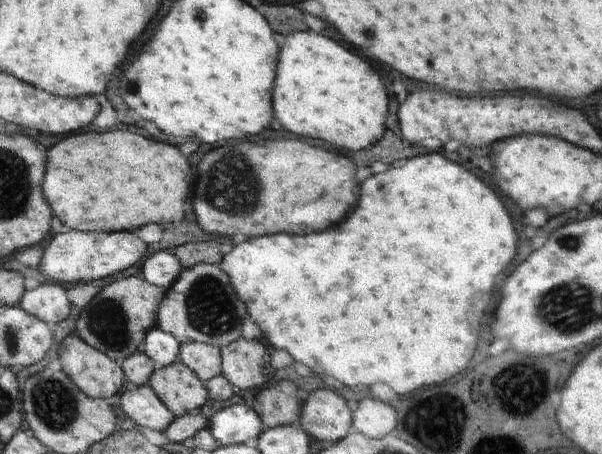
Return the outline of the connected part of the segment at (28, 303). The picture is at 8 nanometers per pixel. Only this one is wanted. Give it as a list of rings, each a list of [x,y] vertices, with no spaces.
[[[44,283],[26,290],[20,308],[52,326],[68,318],[72,303],[68,300],[67,290],[62,286]]]

